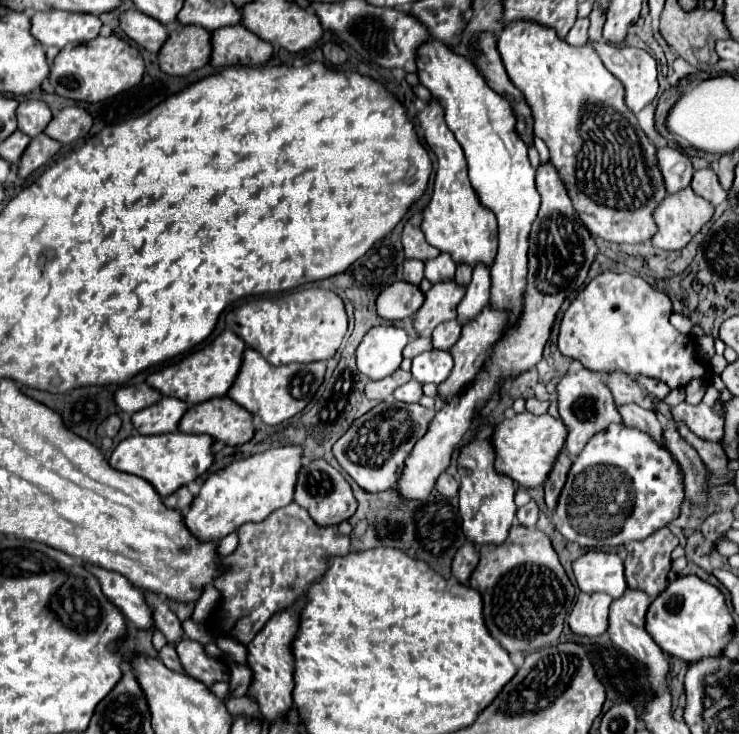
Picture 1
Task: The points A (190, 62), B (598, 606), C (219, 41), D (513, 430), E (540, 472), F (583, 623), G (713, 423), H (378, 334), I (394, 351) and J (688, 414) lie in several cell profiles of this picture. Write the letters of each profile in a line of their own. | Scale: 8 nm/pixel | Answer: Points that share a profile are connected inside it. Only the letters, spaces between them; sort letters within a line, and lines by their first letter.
A
B F
C
D E
G J
H I

